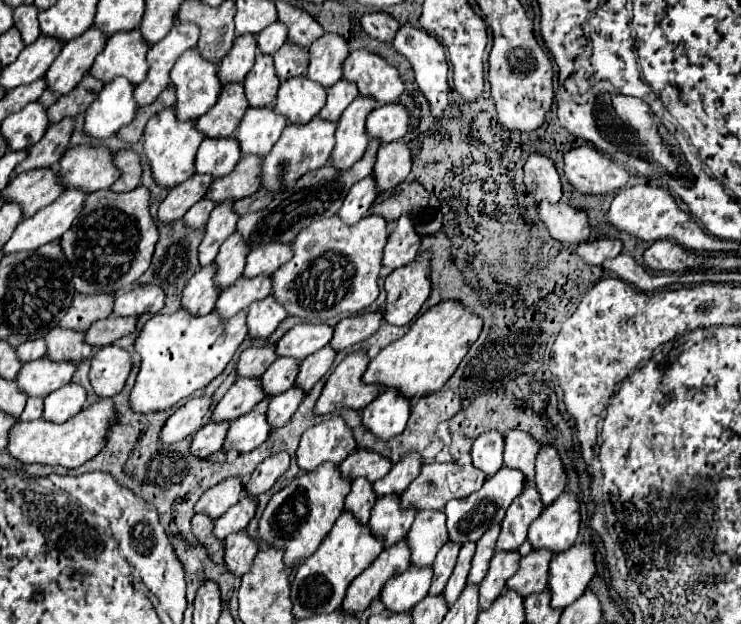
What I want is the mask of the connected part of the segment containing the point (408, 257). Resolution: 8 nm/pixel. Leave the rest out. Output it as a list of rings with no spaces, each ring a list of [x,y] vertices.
[[[402,216],[394,224],[394,228],[388,236],[388,242],[384,246],[382,264],[388,270],[398,270],[402,266],[408,266],[416,258],[418,248],[420,248],[420,238],[416,236],[414,226],[408,220],[408,216]]]

